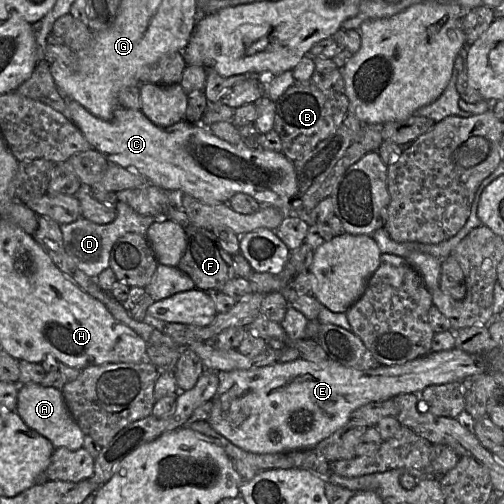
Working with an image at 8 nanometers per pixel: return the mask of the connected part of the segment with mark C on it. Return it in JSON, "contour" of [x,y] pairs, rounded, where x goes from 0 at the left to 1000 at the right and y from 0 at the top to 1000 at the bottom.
{"contour":[[[133,194],[139,238],[157,254],[181,290],[206,306],[218,325],[232,325],[252,337],[264,337],[282,347],[296,365],[327,379],[359,379],[395,399],[427,407],[454,405],[454,397],[470,383],[500,389],[516,407],[536,407],[554,415],[562,431],[585,427],[577,399],[591,381],[591,363],[581,319],[560,302],[498,296],[482,286],[462,288],[419,264],[393,244],[377,244],[367,236],[335,252],[315,252],[296,238],[280,218],[234,210],[220,238],[204,238],[153,200]]]}

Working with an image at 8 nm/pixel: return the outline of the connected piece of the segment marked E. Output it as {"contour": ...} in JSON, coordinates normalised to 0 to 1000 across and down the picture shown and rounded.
{"contour":[[[905,688],[885,696],[857,696],[798,724],[754,724],[730,734],[683,728],[657,712],[623,720],[591,710],[569,720],[548,718],[492,734],[435,738],[437,760],[421,792],[421,815],[411,835],[433,859],[494,897],[534,901],[625,889],[639,873],[685,845],[698,819],[720,804],[766,796],[794,782],[831,784],[849,766],[915,758],[931,746],[962,738],[962,722],[950,704],[929,702]]]}

